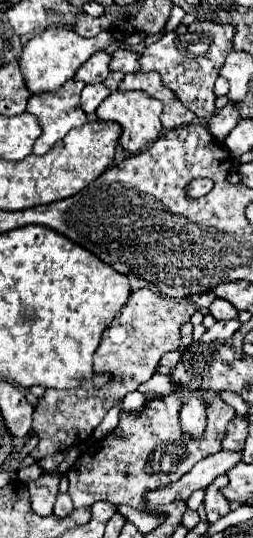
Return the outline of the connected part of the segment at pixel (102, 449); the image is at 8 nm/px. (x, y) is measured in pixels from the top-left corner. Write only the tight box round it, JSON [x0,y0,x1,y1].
[66,391,234,511]

